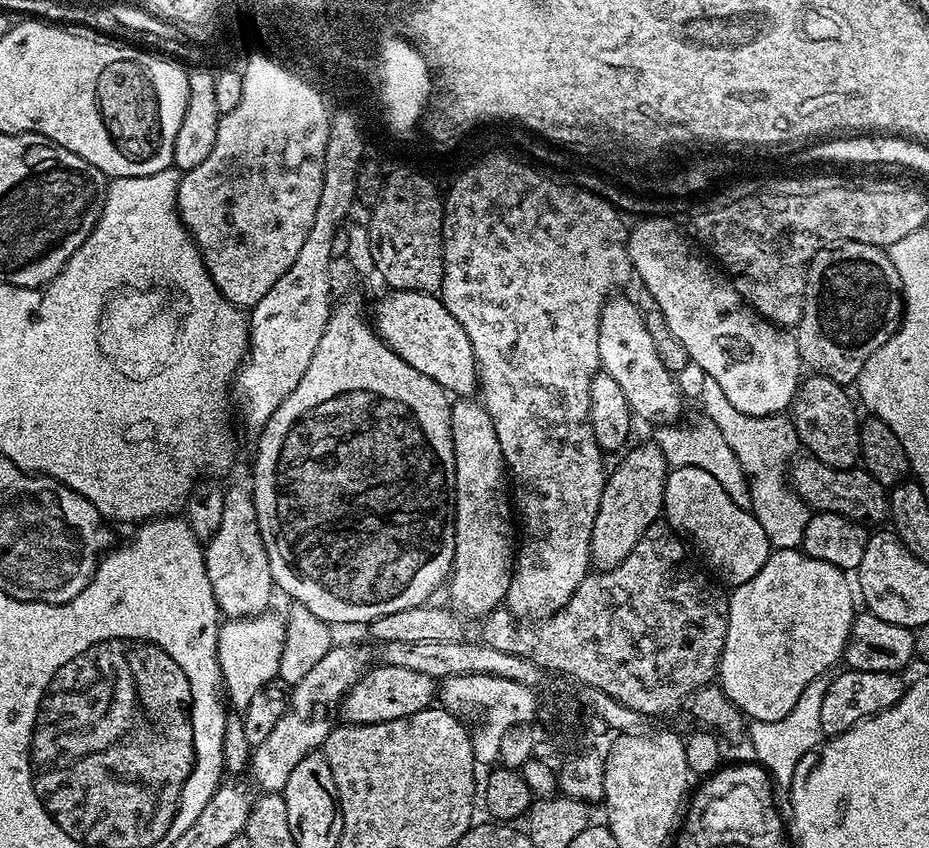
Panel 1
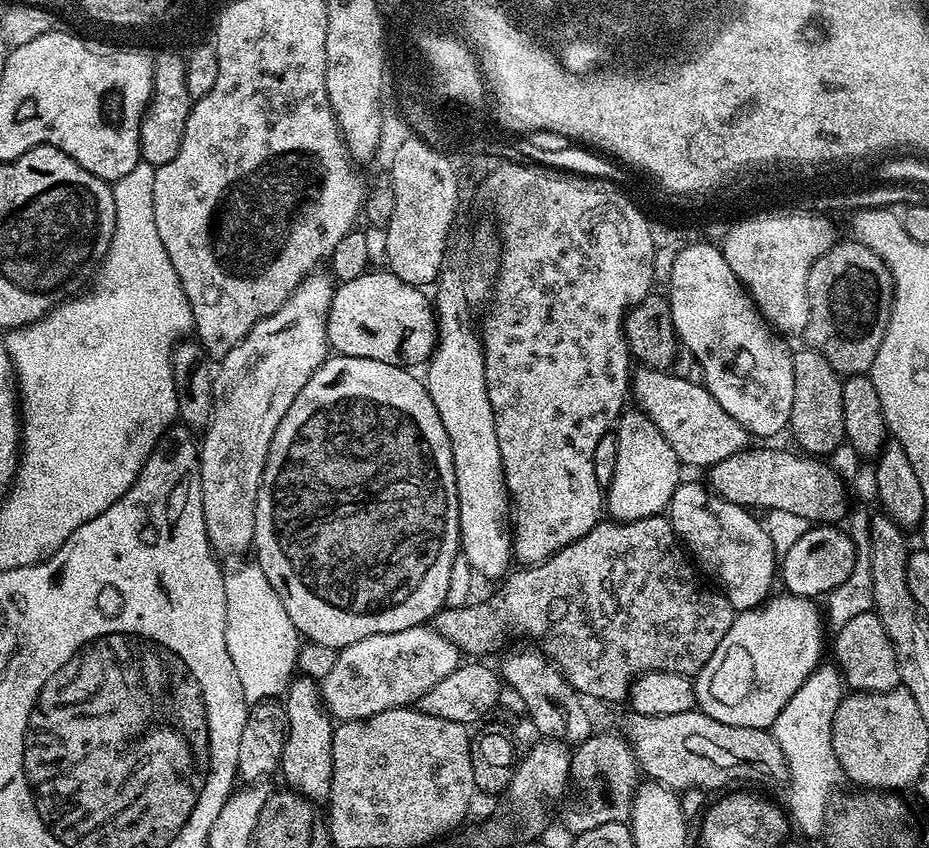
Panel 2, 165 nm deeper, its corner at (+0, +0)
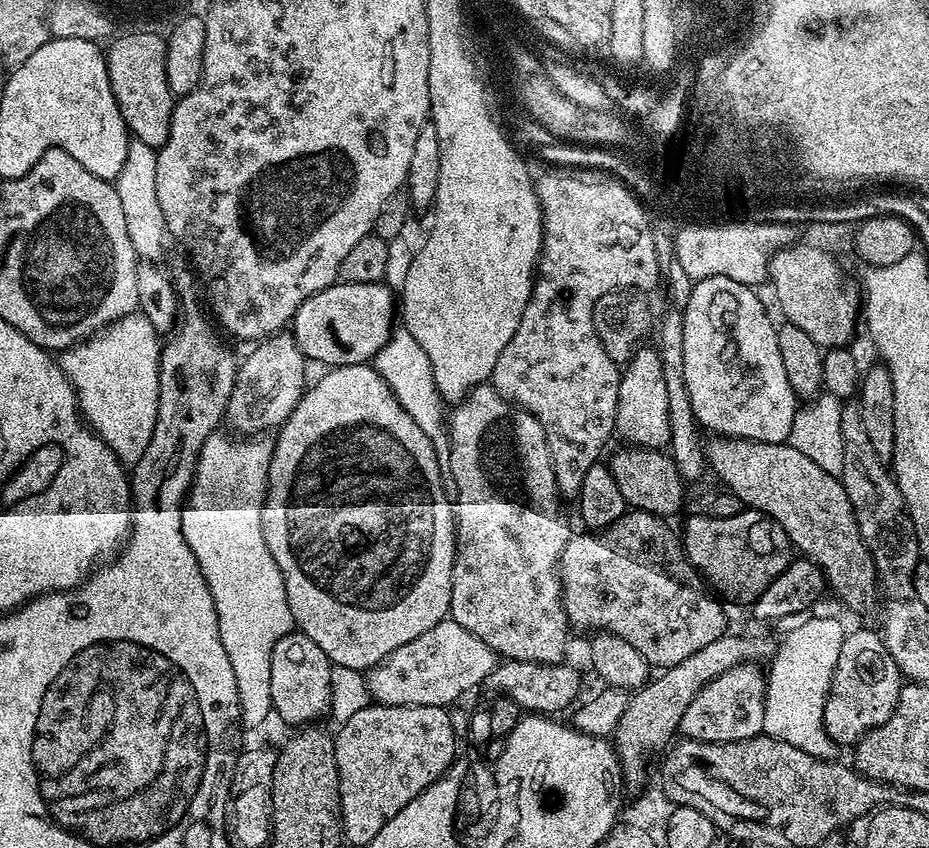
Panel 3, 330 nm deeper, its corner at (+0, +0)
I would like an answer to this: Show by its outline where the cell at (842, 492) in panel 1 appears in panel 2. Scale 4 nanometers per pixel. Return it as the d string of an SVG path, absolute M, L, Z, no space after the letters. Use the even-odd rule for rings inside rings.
M749 447L707 469L707 487L726 502L741 504L749 510L786 510L798 514L817 525L843 521L850 511L848 492L844 489L845 477L831 463L799 451L787 452L784 448Z

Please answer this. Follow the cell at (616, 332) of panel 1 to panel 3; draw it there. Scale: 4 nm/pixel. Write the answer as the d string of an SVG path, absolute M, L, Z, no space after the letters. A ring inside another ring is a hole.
M712 438L712 441L706 444L706 460L711 471L713 468L720 475L720 480L724 483L721 485L727 491L735 493L749 509L764 512L770 519L776 520L778 526L782 526L782 530L786 530L793 549L813 560L823 570L830 592L833 592L850 611L864 612L867 608L877 607L878 585L874 558L866 542L862 542L860 527L854 518L854 506L850 506L850 498L839 476L826 474L822 466L817 466L812 459L806 458L806 454L794 450L794 446L787 442L771 444L735 438Z

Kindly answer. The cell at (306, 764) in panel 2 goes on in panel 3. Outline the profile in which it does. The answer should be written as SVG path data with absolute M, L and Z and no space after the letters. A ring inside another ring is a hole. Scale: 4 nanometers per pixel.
M293 630L278 640L272 654L270 666L270 698L275 715L280 715L292 726L312 726L319 716L327 717L331 706L330 676L333 663L328 655L318 646L318 642L310 642L306 634Z

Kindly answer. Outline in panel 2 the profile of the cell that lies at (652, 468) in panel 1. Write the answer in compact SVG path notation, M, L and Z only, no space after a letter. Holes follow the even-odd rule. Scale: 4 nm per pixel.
M639 410L625 411L614 425L614 435L618 446L618 458L614 461L614 478L606 486L607 515L612 515L609 517L616 522L661 515L667 509L674 490L682 482L680 476L682 465L678 454L674 454L670 442L662 438L658 426L654 426L654 422L650 422L648 415Z

